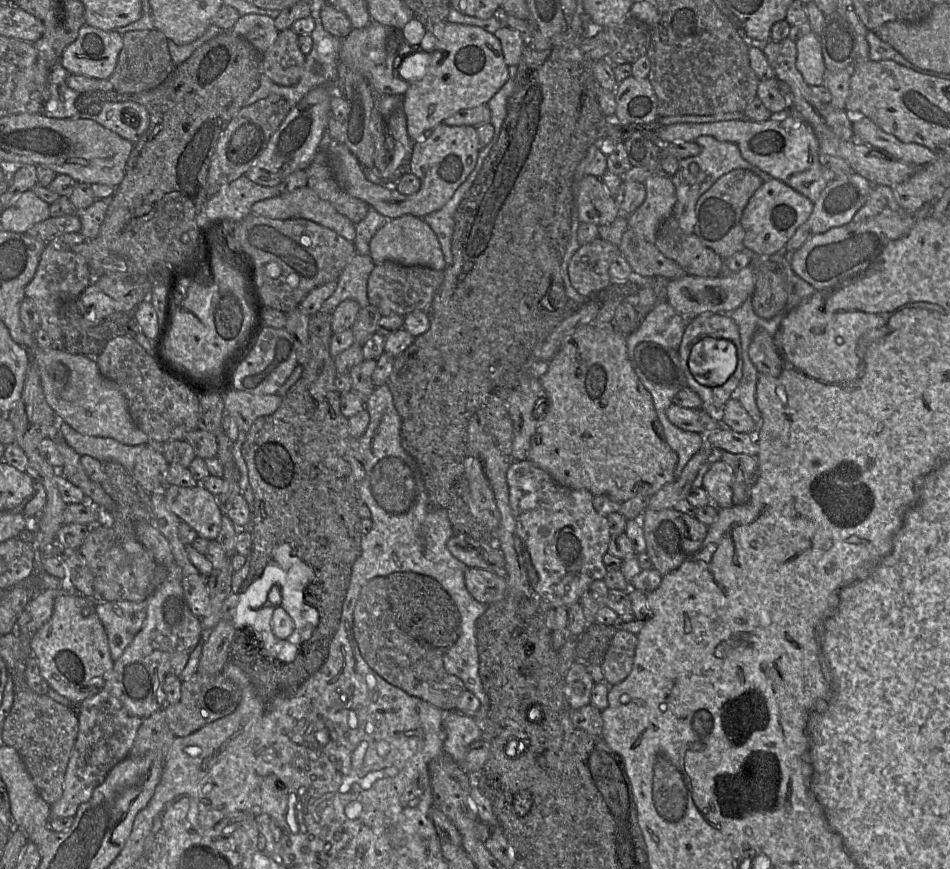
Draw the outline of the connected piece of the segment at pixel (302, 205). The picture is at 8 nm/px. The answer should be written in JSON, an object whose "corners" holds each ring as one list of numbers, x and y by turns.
{"corners":[[307,186,258,201,252,206,252,213,280,220,294,218,312,220,351,242,356,236,355,224]]}

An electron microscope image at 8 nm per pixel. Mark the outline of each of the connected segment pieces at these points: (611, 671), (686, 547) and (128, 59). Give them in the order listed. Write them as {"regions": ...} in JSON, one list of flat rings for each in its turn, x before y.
{"regions":[[[617,630,601,663,608,685,622,682,633,667,637,636,626,630]],[[673,509,645,510,640,517,646,548,653,568,663,577,676,570,684,561,697,553,707,536,708,527,695,517]],[[134,30,123,34,123,46,116,67,109,77,114,91,135,94,152,90,162,84,175,69,168,49,168,39,156,30]]]}

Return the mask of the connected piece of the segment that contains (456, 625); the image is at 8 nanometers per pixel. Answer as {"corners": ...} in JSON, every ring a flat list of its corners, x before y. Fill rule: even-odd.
{"corners":[[394,572,386,580,388,598,398,626,413,638,443,653,449,650,459,638,461,616,457,607,451,604,448,590,433,576,416,572]]}

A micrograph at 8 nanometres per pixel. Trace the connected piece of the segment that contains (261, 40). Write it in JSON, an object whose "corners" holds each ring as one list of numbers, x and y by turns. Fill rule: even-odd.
{"corners":[[260,14,240,16,231,31,250,42,261,55,274,44,279,33,274,20]]}

